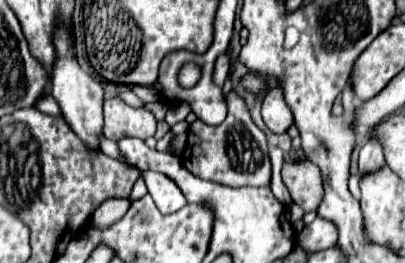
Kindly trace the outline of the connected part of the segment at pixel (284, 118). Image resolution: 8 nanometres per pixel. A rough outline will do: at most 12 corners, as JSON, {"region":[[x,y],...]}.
{"region":[[280,87],[266,93],[262,119],[274,133],[286,133],[294,115]]}

